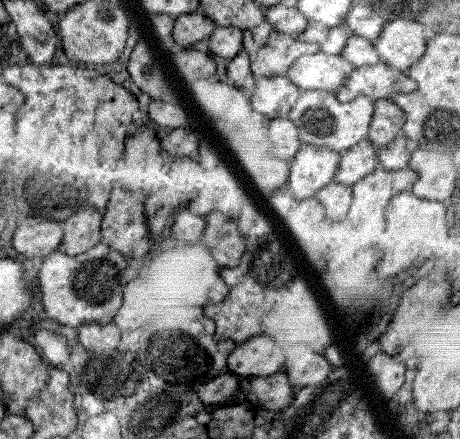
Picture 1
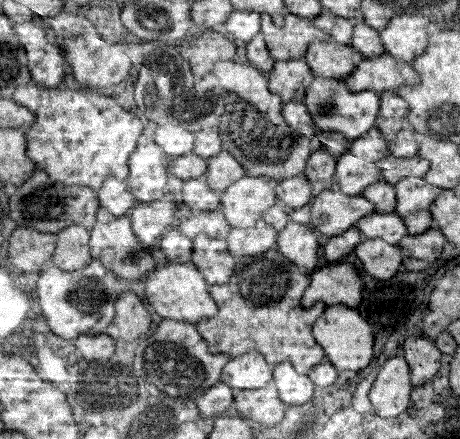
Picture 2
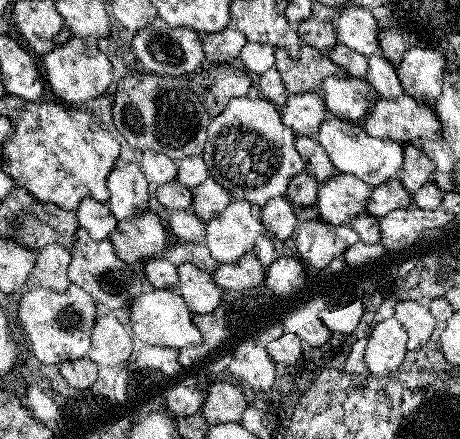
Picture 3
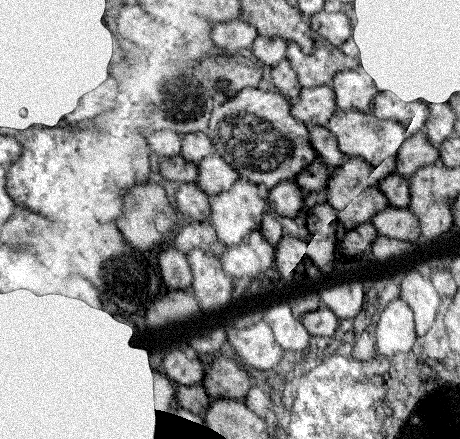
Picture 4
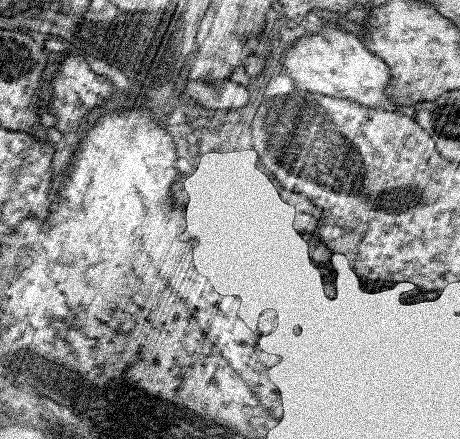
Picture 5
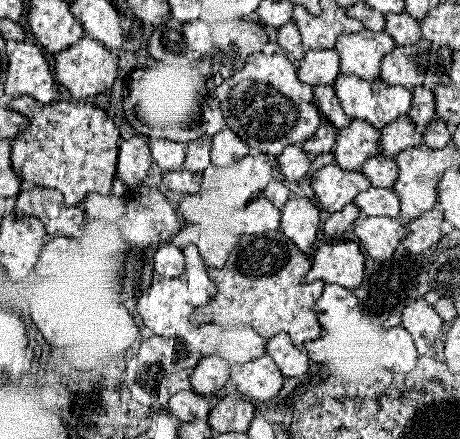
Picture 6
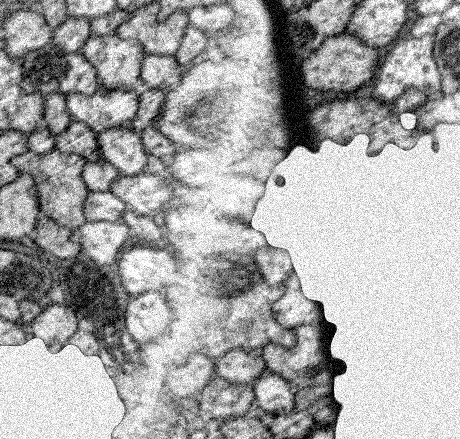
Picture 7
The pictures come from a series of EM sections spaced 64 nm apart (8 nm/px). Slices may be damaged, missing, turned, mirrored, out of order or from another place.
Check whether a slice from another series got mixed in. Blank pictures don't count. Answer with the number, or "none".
5

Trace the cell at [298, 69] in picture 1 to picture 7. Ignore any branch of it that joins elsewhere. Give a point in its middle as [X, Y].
[118, 61]

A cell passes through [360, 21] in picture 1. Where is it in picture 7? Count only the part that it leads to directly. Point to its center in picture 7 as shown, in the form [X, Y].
[52, 6]

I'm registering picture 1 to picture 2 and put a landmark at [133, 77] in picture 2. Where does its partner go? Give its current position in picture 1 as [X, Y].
[129, 53]

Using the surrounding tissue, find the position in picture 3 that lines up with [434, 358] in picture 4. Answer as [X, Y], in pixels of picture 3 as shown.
[429, 367]

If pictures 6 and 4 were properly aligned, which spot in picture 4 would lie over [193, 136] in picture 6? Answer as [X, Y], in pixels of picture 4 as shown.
[195, 127]

